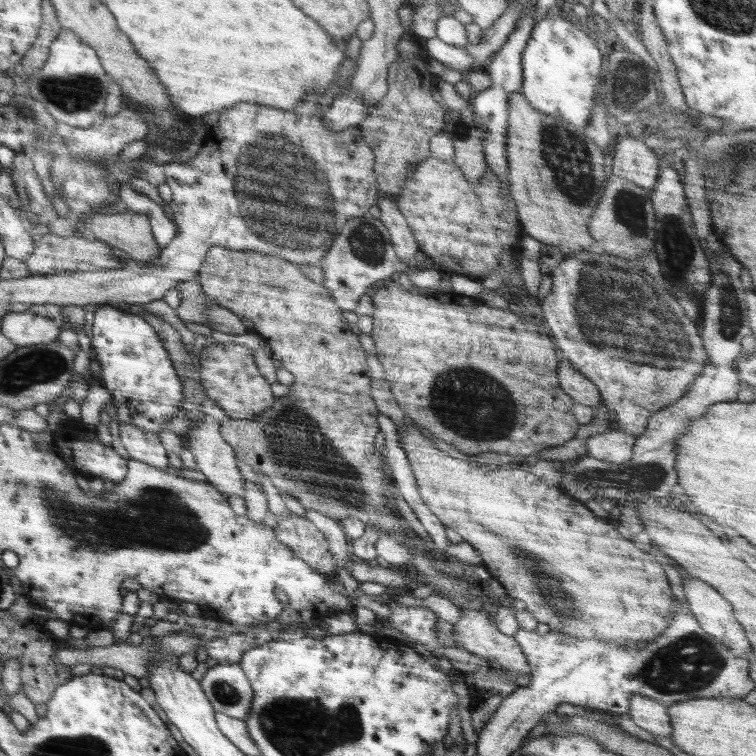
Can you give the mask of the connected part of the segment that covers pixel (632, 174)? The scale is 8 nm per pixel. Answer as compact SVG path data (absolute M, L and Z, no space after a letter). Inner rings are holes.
M636 132L617 142L612 158L614 175L631 180L651 192L659 175L659 154L646 147Z

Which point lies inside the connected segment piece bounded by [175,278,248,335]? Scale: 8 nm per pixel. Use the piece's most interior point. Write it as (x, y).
(196, 307)

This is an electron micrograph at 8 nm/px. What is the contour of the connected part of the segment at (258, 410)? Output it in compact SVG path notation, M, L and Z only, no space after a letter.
M209 343L204 346L199 358L199 376L202 387L210 400L214 400L224 409L230 419L253 420L263 415L270 408L276 397L271 385L260 374L252 351L238 344Z

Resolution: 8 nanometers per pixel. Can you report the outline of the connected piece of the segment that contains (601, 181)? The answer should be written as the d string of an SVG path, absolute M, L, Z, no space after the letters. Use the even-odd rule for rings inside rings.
M521 91L513 92L508 97L508 126L505 138L505 147L506 162L508 165L508 189L511 197L514 199L519 224L522 228L523 234L535 238L537 241L543 243L543 245L558 249L565 258L576 253L588 251L590 246L592 246L592 244L596 244L596 242L591 237L587 224L589 218L594 212L594 206L596 206L598 201L602 198L608 180L604 174L604 154L602 149L594 143L589 136L584 134L583 129L578 128L576 125L570 124L570 122L562 120L560 117L554 117L545 113L538 113L538 111L528 104L528 101L525 99L525 96L521 93Z

